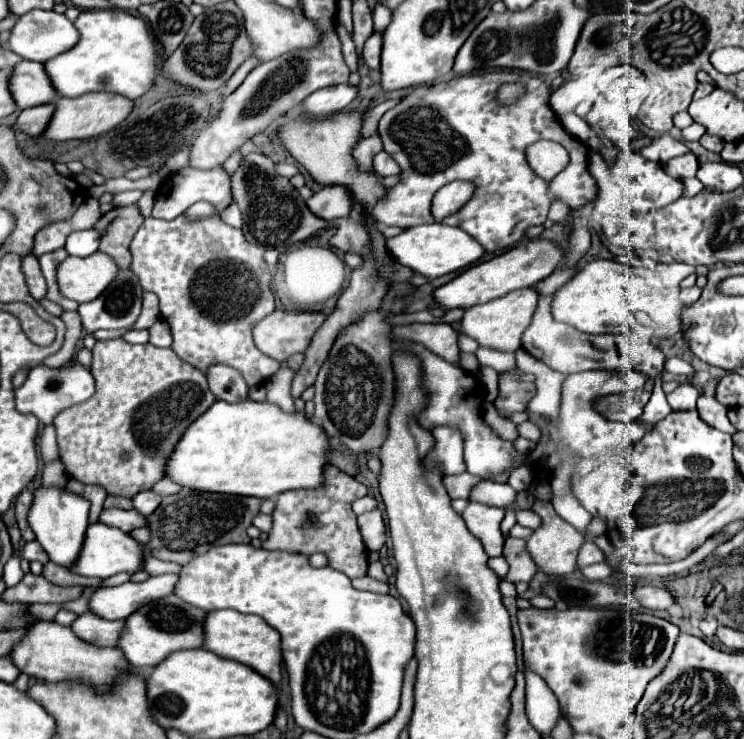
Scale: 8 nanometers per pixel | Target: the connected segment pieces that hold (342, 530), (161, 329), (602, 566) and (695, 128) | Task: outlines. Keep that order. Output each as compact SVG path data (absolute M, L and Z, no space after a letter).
M334 465L326 467L326 483L320 489L296 489L278 495L272 511L272 529L262 543L266 549L282 549L292 553L326 553L330 567L342 571L350 579L366 575L368 549L362 541L352 501L364 497L368 489Z
M160 319L156 325L152 325L150 329L150 343L156 347L170 347L172 337L170 337L170 329L168 325Z
M602 561L602 563L596 563L596 565L590 565L590 567L582 569L582 575L590 581L602 581L602 579L608 579L612 575L612 569L606 561Z
M693 123L689 127L682 130L682 136L688 141L699 141L705 132L706 130L702 127L702 125Z

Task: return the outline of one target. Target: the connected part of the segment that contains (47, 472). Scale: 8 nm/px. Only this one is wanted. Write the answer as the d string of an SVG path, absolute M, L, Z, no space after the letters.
M54 461L44 465L44 477L42 477L42 485L44 487L66 487L66 469L62 465L62 461Z

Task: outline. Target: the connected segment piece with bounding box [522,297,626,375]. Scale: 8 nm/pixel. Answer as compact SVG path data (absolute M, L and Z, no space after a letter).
M540 297L538 307L532 315L532 323L522 335L522 347L526 353L536 357L538 361L546 363L550 369L560 373L578 373L578 371L624 371L626 365L620 365L620 349L616 345L616 335L610 335L614 343L610 343L610 349L596 349L592 343L592 335L582 333L566 323L558 323L552 319L550 313L552 297Z

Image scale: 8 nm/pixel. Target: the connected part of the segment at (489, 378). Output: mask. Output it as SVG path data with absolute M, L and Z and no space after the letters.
M482 367L480 369L482 375L482 382L487 391L485 399L487 402L494 402L498 397L498 373L489 367Z

